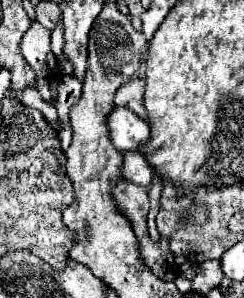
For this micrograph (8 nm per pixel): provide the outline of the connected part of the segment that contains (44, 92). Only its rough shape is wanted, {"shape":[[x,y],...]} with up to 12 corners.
{"shape":[[34,21],[21,52],[35,72],[45,102],[57,104],[51,31]]}

